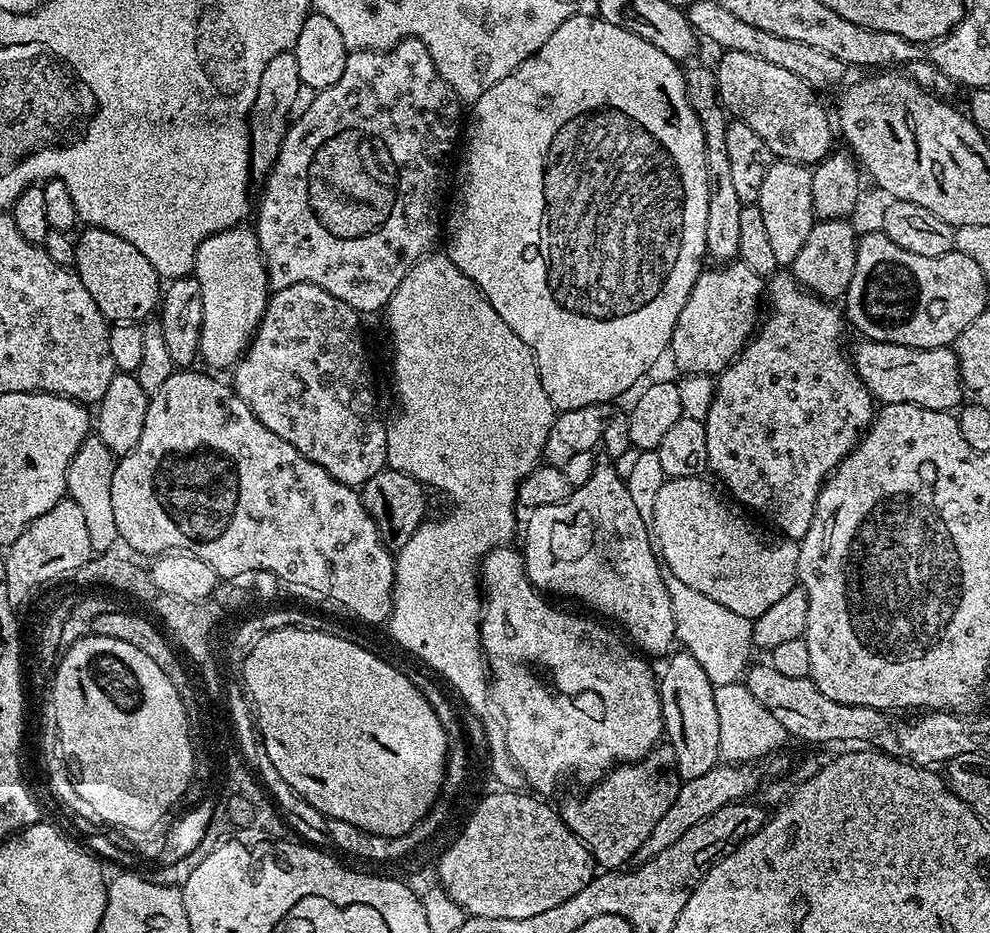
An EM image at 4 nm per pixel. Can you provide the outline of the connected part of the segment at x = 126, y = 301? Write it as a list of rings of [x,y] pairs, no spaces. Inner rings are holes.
[[[91,226],[83,230],[85,232],[74,240],[74,271],[80,277],[82,286],[90,290],[94,306],[98,306],[104,319],[109,322],[131,324],[147,321],[151,317],[148,315],[157,311],[162,295],[162,278],[154,266],[150,266],[148,259],[135,246],[130,246],[130,242],[118,238],[118,234]]]

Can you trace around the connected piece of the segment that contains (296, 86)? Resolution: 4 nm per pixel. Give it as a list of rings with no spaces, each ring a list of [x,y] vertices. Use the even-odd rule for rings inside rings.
[[[295,51],[270,58],[270,62],[266,62],[266,70],[262,70],[262,78],[258,78],[258,90],[248,115],[248,167],[253,177],[267,177],[268,171],[274,166],[278,150],[282,150],[282,142],[288,133],[292,107],[299,92],[302,92],[302,85]]]

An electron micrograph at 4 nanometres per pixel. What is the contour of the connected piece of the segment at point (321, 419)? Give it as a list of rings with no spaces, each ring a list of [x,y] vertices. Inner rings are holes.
[[[295,284],[275,289],[268,297],[264,316],[260,320],[259,326],[256,327],[256,333],[252,335],[243,356],[236,361],[230,372],[232,387],[250,406],[250,410],[256,415],[258,422],[262,422],[262,426],[266,426],[266,430],[278,434],[278,438],[282,438],[282,442],[290,442],[290,446],[294,446],[294,450],[298,450],[298,454],[302,454],[310,462],[322,466],[322,470],[326,470],[326,474],[330,474],[338,482],[348,484],[355,489],[359,489],[360,485],[365,484],[370,478],[374,478],[374,474],[383,470],[388,462],[388,429],[385,421],[380,421],[380,416],[376,413],[376,392],[372,389],[372,368],[368,365],[368,348],[364,345],[364,332],[360,329],[360,320],[362,320],[361,313],[353,310],[346,302],[334,298],[334,294],[322,290],[322,286]]]

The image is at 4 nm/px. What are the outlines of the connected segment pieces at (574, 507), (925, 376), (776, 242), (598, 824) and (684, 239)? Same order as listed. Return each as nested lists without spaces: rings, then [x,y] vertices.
[[[596,462],[588,481],[580,488],[573,488],[562,502],[554,506],[538,506],[527,513],[528,525],[522,528],[524,572],[528,575],[528,581],[549,597],[569,596],[585,604],[589,613],[609,616],[604,618],[619,626],[623,635],[645,657],[664,658],[669,655],[673,647],[671,644],[676,640],[676,627],[670,594],[666,594],[666,582],[662,582],[662,564],[654,551],[649,525],[638,514],[625,481],[616,472],[615,463],[604,463],[608,464]]]
[[[863,338],[857,341],[850,351],[850,359],[873,401],[881,405],[913,404],[946,412],[965,399],[966,389],[960,380],[958,358],[951,347],[911,348]]]
[[[773,159],[768,165],[760,187],[759,206],[762,210],[762,223],[774,253],[777,265],[791,266],[798,258],[798,250],[810,234],[814,223],[812,211],[812,168],[807,164],[795,164],[789,160]]]
[[[657,746],[641,760],[613,768],[603,780],[591,785],[585,796],[570,797],[564,805],[559,805],[558,811],[601,869],[620,870],[635,857],[642,842],[646,842],[646,834],[654,830],[658,818],[666,814],[681,783],[671,747]]]
[[[574,14],[569,20],[562,22],[562,26],[558,26],[558,30],[554,30],[554,34],[550,34],[548,41],[534,55],[523,60],[510,74],[506,74],[506,78],[502,78],[502,82],[494,82],[494,86],[490,86],[490,90],[486,90],[486,94],[479,96],[471,105],[472,117],[469,120],[467,117],[466,127],[462,132],[460,165],[456,168],[456,196],[460,199],[460,204],[453,206],[452,217],[449,220],[447,217],[446,220],[446,240],[448,236],[446,255],[450,258],[450,262],[454,262],[454,266],[458,266],[458,270],[462,270],[462,274],[466,274],[466,278],[470,278],[470,282],[474,282],[474,286],[478,286],[478,290],[488,299],[490,306],[494,306],[498,318],[502,318],[502,322],[506,322],[506,326],[510,326],[510,330],[514,330],[514,334],[518,334],[518,338],[522,338],[522,342],[526,342],[526,346],[532,352],[532,357],[536,360],[536,369],[540,371],[540,381],[550,398],[553,409],[562,412],[578,410],[582,406],[594,406],[597,403],[608,404],[615,396],[622,395],[627,388],[634,387],[633,389],[635,389],[641,383],[639,380],[651,370],[652,363],[663,352],[665,355],[666,349],[671,345],[672,331],[678,322],[678,314],[682,314],[682,306],[686,302],[694,282],[701,274],[700,259],[705,259],[706,256],[704,247],[706,246],[708,175],[706,174],[704,135],[701,132],[698,118],[688,101],[688,89],[684,83],[684,72],[681,65],[666,54],[662,54],[662,50],[658,50],[658,46],[650,46],[650,42],[638,38],[638,34],[630,34],[630,30],[622,30],[622,26],[614,26],[610,22],[600,19],[599,15],[591,15]]]

